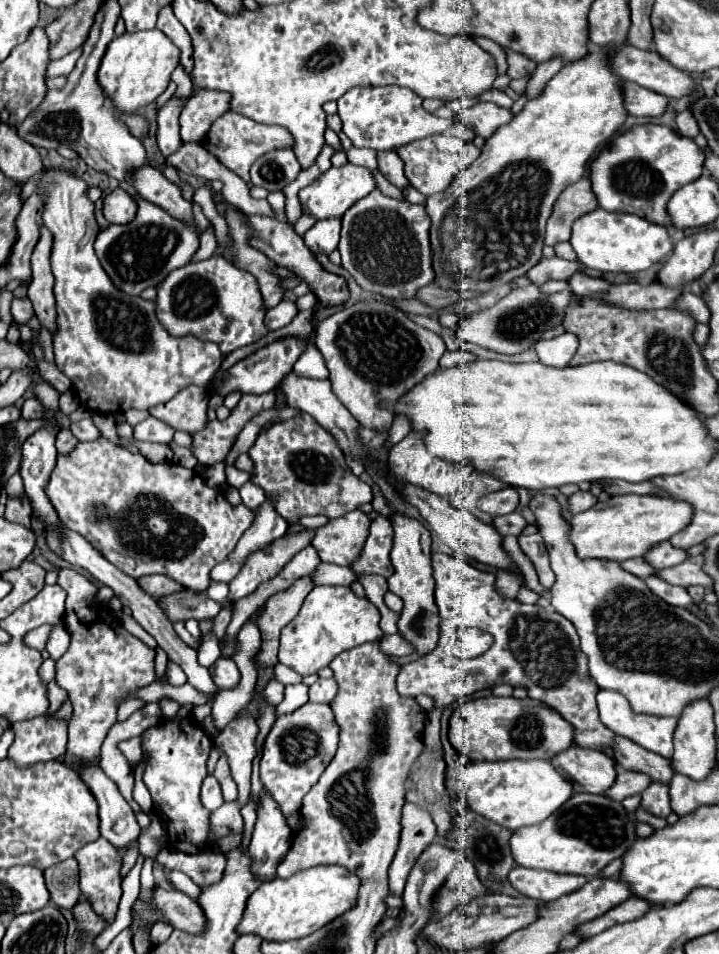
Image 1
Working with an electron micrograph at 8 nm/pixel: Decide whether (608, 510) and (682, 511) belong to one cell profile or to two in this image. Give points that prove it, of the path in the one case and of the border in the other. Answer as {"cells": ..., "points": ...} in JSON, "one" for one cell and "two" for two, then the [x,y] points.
{"cells":"one","points":[[617,509]]}

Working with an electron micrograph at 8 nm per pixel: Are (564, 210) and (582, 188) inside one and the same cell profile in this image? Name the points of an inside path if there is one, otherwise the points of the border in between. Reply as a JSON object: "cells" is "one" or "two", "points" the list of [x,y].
{"cells":"one","points":[[569,195]]}

